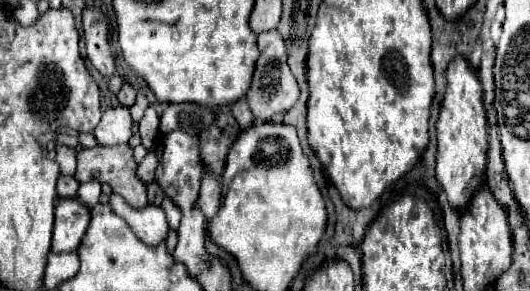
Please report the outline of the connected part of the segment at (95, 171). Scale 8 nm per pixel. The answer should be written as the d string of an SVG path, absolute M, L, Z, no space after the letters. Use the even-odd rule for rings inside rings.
M129 144L125 146L115 146L115 148L107 148L107 146L95 146L95 148L81 148L77 152L77 172L75 172L75 180L77 182L89 182L89 180L97 180L97 182L107 182L111 186L111 190L115 194L121 194L131 206L135 208L143 208L147 204L147 190L145 184L139 182L135 178L135 170L137 164L133 162L133 150Z

